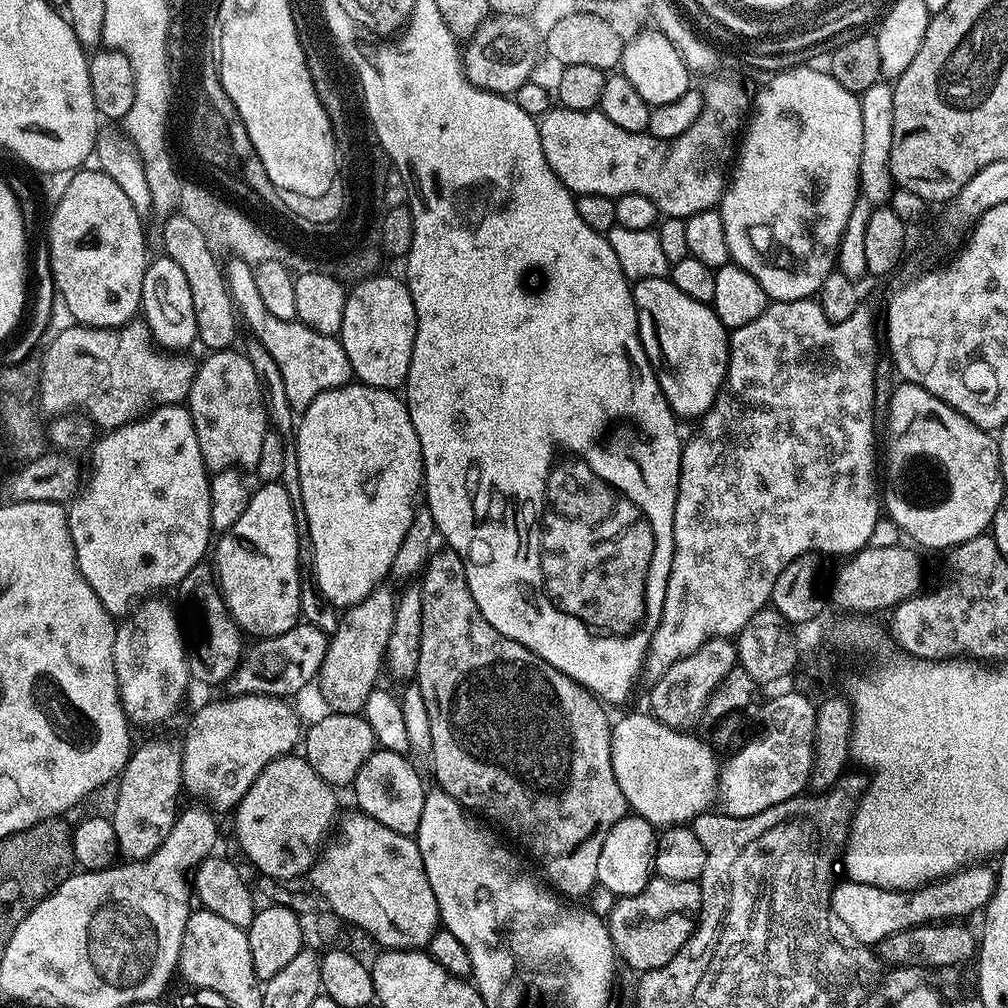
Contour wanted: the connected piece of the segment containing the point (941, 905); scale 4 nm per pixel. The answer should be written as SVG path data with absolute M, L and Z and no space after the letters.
M972 862L957 868L951 874L939 877L911 890L879 888L877 884L859 884L845 879L832 889L831 915L853 936L860 946L876 946L898 930L913 928L919 924L956 922L968 918L971 912L979 913L987 908L996 889L998 872L988 862Z

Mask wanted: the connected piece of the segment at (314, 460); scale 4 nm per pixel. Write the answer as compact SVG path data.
M349 382L342 388L320 392L314 402L305 412L299 413L298 423L294 428L296 441L294 447L297 452L298 475L301 478L302 505L305 506L306 522L310 530L310 542L314 554L314 570L316 571L316 584L320 588L324 599L337 610L350 608L352 605L362 602L374 589L389 579L394 554L398 554L398 546L402 546L402 538L406 538L406 530L410 530L412 513L418 507L418 497L422 492L424 483L424 459L422 458L422 446L418 442L418 434L414 430L414 422L410 422L408 405L395 391L387 388L375 388L369 384Z

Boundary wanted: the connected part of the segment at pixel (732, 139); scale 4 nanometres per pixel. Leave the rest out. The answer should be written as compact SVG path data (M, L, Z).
M722 78L703 85L702 91L702 114L696 119L694 126L690 126L690 130L678 134L678 138L673 140L659 140L656 136L648 135L647 131L622 130L622 126L614 126L614 122L610 122L610 118L606 118L606 114L599 110L587 112L553 106L538 120L542 154L546 154L550 170L558 174L564 187L573 194L602 194L613 198L622 194L646 194L646 198L650 198L664 216L687 220L702 210L716 208L724 197L726 177L730 172L730 157L737 147L738 137L745 127L746 113L750 108L750 96L747 96L743 87L736 92L722 92Z

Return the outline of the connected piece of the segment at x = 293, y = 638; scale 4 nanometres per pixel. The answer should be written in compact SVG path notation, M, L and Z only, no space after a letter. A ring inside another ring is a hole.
M307 622L296 624L284 634L263 637L243 653L239 665L225 681L224 688L231 697L267 695L292 698L317 679L325 660L328 641L327 633Z

